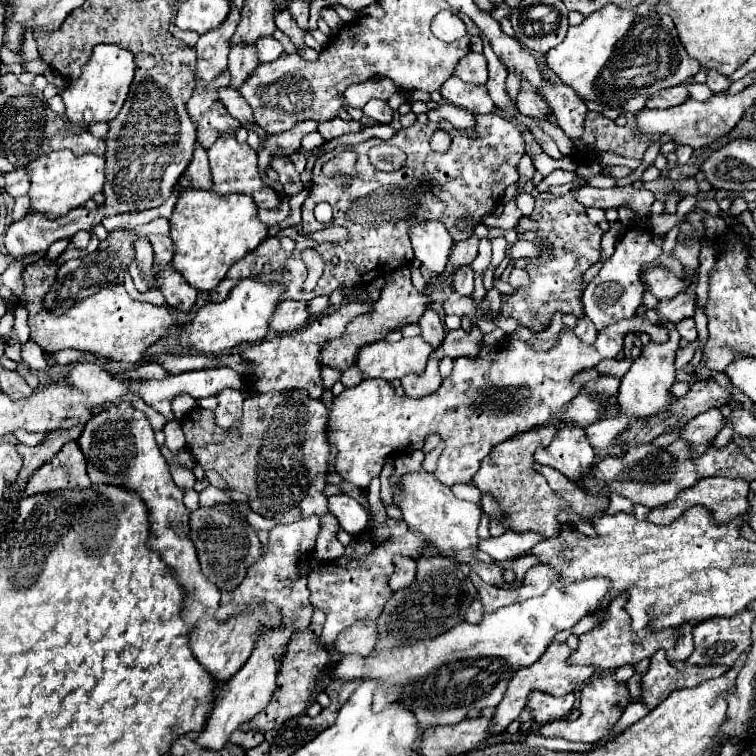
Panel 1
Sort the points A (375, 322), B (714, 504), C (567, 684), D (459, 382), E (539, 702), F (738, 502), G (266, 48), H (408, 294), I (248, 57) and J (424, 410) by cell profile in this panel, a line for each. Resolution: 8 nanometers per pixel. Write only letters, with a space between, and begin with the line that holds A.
A H
B F
C
D J
E
G
I

